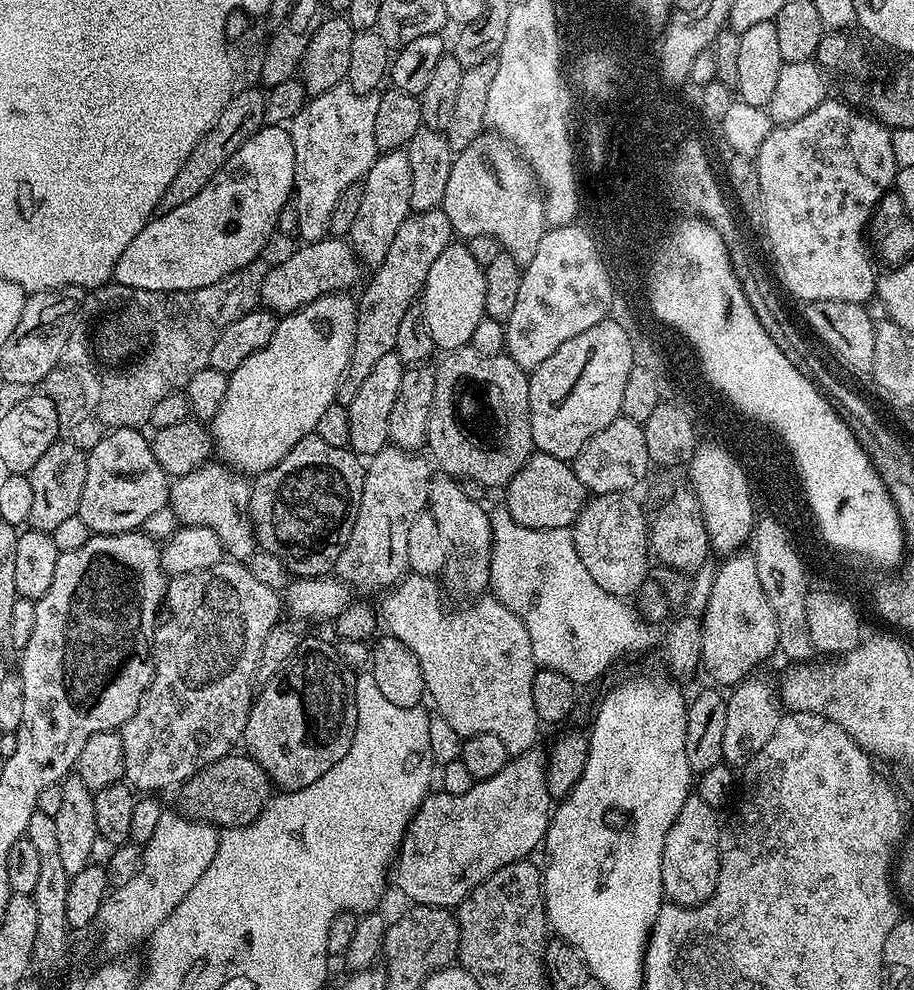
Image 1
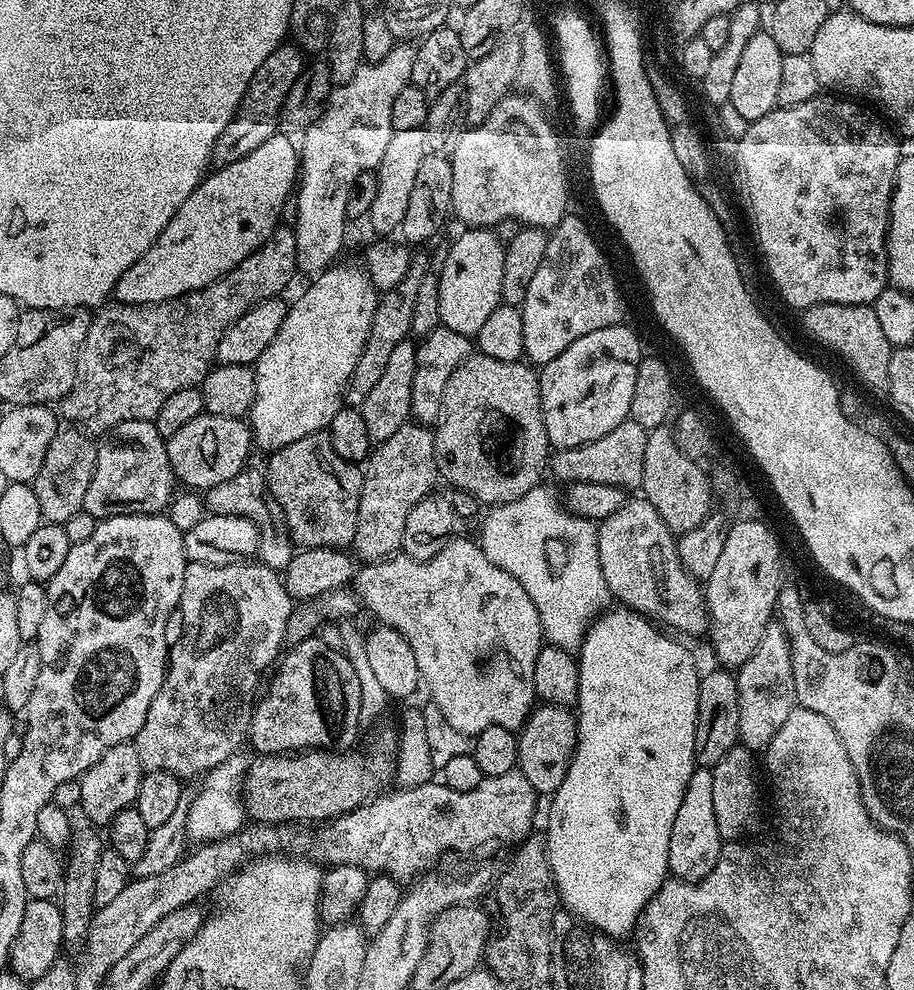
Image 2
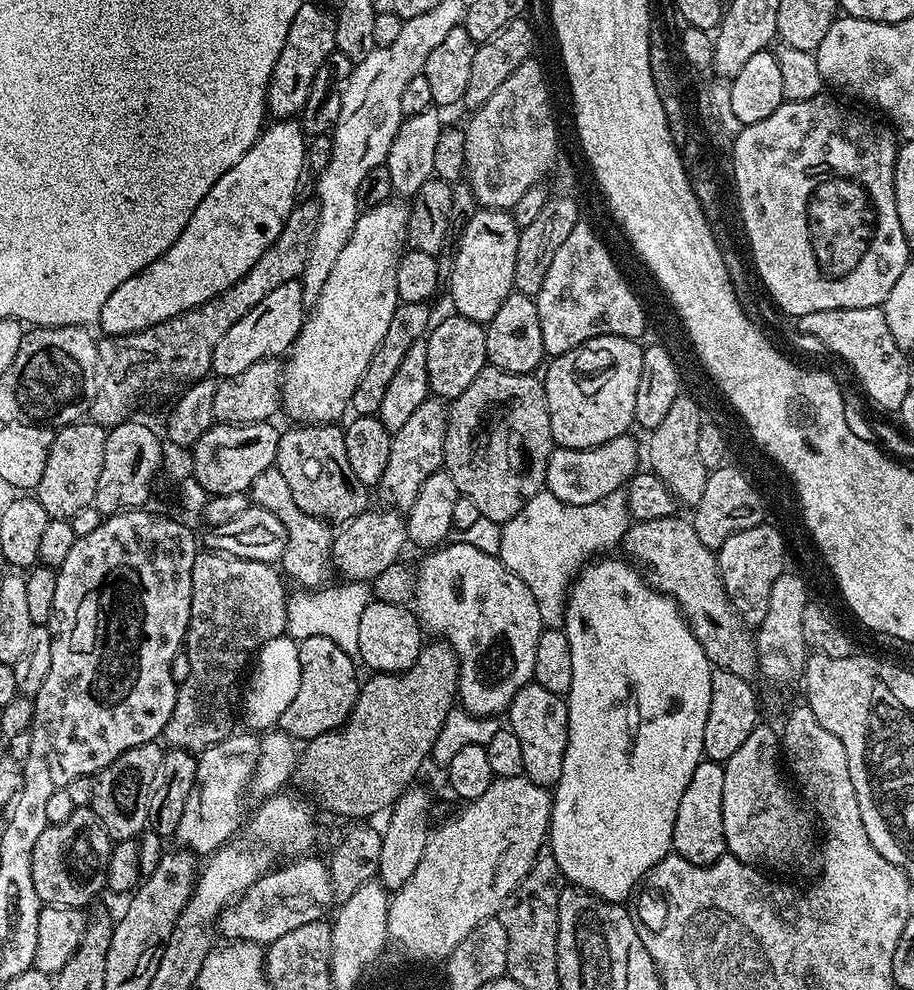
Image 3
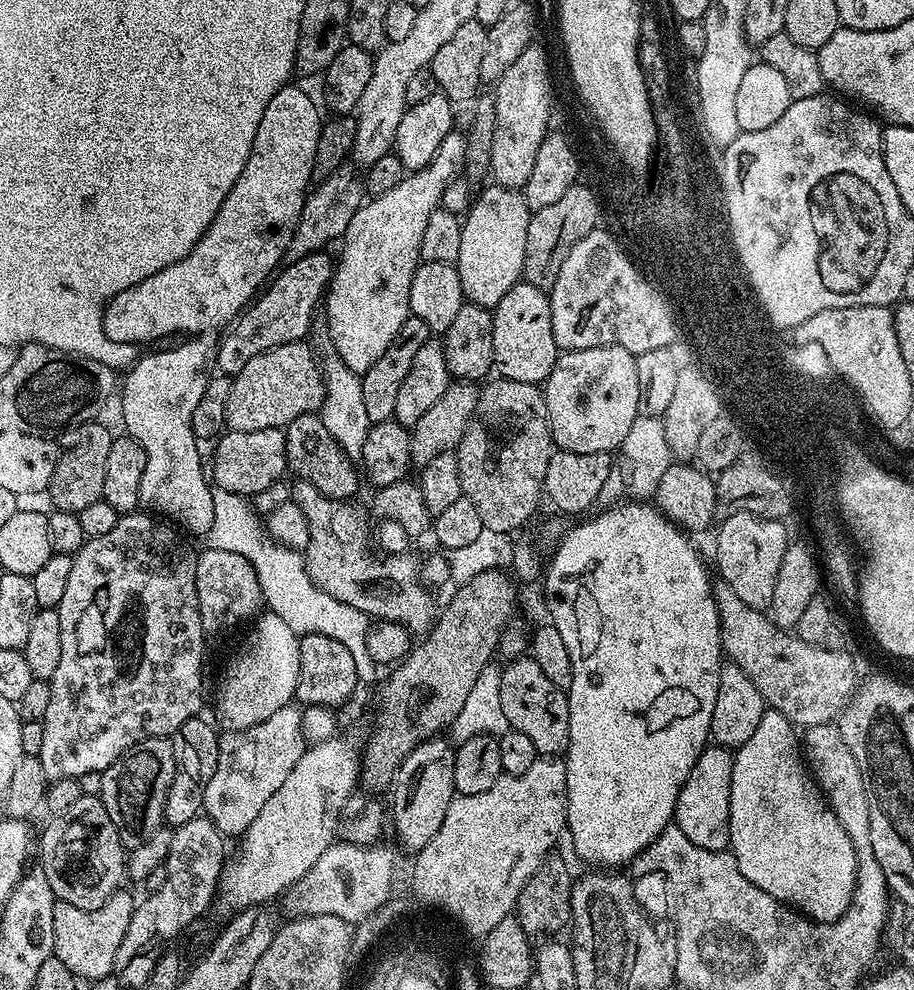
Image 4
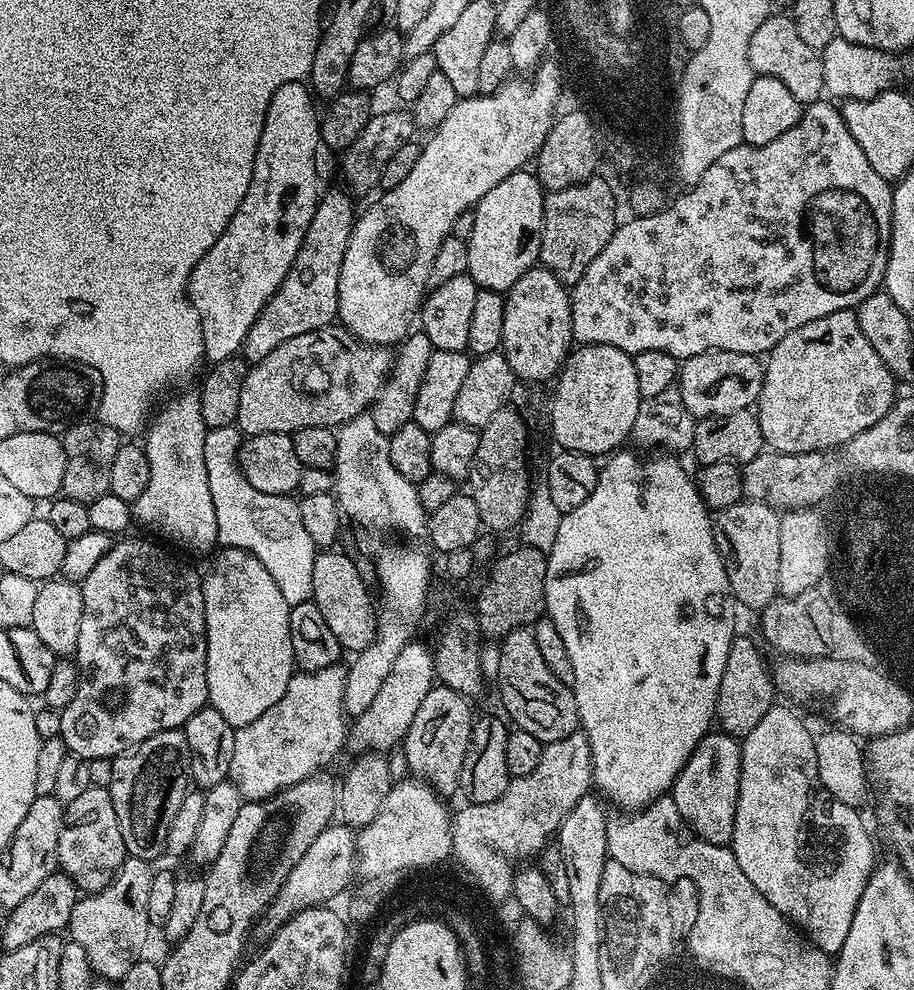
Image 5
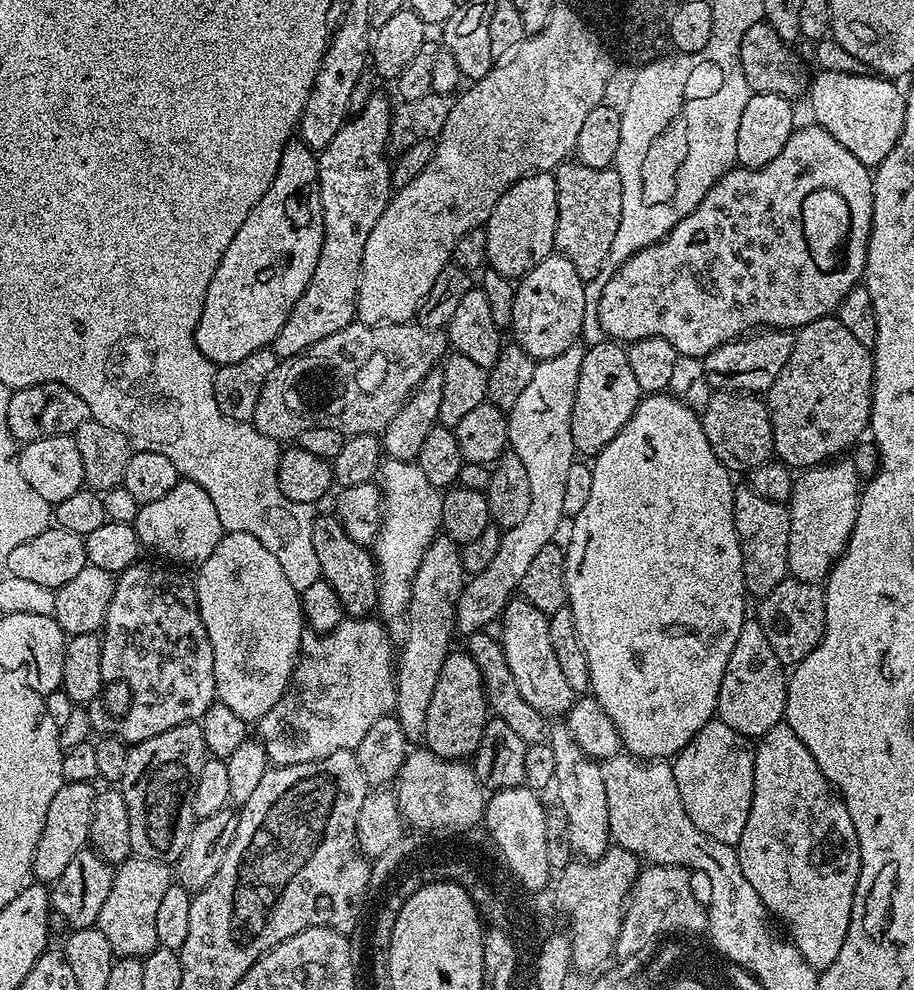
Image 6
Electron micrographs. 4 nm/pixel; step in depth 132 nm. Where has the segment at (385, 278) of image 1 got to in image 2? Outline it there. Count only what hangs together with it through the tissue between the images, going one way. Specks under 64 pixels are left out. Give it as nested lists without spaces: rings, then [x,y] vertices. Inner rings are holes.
[[[410,274],[398,287],[387,289],[377,299],[372,332],[358,358],[358,366],[354,366],[352,379],[348,381],[348,387],[344,389],[344,404],[347,407],[359,408],[363,404],[366,394],[370,394],[371,388],[382,378],[382,374],[386,370],[386,362],[390,359],[394,346],[398,346],[398,342],[409,339],[419,280],[419,275]]]

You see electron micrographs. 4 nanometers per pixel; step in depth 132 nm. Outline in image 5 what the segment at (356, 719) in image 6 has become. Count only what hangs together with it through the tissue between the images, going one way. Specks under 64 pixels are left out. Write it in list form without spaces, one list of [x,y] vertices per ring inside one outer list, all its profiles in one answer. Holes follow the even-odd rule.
[[[339,663],[313,672],[297,671],[286,686],[286,694],[282,694],[282,698],[278,698],[278,702],[274,702],[274,706],[270,706],[270,710],[262,714],[262,718],[254,718],[254,722],[236,729],[234,758],[230,758],[228,774],[245,801],[265,800],[275,792],[286,790],[306,777],[327,769],[324,767],[331,762],[350,736],[350,724],[346,719],[343,700],[347,674],[347,667]]]

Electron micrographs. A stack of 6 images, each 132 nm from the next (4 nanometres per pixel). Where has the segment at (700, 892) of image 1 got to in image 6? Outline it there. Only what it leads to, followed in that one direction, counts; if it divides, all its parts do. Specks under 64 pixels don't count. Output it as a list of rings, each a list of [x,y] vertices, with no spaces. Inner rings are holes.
[[[718,718],[708,721],[698,734],[681,752],[676,753],[671,761],[674,782],[678,782],[678,794],[682,794],[682,806],[686,806],[686,814],[690,814],[690,822],[702,830],[702,834],[714,838],[723,844],[737,845],[742,838],[742,830],[746,830],[746,818],[750,818],[750,802],[754,794],[754,758],[756,749],[749,737],[738,734],[738,730],[730,730],[726,722]]]

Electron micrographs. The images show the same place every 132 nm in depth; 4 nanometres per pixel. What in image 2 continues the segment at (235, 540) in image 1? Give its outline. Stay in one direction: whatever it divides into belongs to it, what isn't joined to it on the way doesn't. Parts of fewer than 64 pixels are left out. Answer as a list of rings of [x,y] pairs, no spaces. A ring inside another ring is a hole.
[[[245,466],[229,481],[210,488],[206,492],[206,508],[212,514],[241,516],[250,522],[254,522],[256,529],[260,531],[259,563],[282,570],[292,560],[294,541],[291,535],[282,527],[281,521],[270,503],[266,476],[261,469],[259,472],[258,469],[252,468],[252,466]]]

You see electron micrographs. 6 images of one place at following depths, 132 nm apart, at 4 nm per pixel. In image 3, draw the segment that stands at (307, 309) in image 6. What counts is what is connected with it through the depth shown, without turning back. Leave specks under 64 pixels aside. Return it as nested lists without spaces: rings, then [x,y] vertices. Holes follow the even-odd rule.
[[[299,279],[278,286],[278,290],[266,294],[266,298],[262,298],[262,302],[258,302],[258,306],[250,310],[250,314],[238,318],[238,322],[234,322],[230,330],[226,330],[226,335],[218,341],[218,346],[214,346],[211,373],[219,379],[224,379],[240,374],[246,370],[246,366],[254,366],[254,362],[283,357],[298,338],[305,315]]]

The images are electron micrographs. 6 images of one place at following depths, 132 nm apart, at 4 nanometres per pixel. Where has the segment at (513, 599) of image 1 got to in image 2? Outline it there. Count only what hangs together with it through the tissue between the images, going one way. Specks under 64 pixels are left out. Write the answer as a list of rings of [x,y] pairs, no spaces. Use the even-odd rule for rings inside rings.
[[[544,486],[531,488],[522,494],[522,498],[514,498],[514,502],[493,504],[483,513],[484,525],[480,528],[478,543],[494,566],[506,570],[506,574],[515,578],[522,590],[530,594],[530,602],[534,602],[538,610],[545,641],[551,647],[575,653],[592,627],[592,621],[601,615],[605,607],[603,604],[610,600],[610,593],[598,562],[597,525],[585,516],[575,516],[567,507],[561,506],[558,500],[557,504]]]

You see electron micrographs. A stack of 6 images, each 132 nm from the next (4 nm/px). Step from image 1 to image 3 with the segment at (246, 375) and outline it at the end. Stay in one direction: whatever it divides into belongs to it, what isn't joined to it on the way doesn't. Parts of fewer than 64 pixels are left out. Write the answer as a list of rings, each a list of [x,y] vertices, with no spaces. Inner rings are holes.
[[[400,202],[379,204],[373,208],[361,211],[360,215],[357,216],[356,225],[350,234],[350,242],[346,242],[342,254],[338,254],[338,262],[334,262],[334,270],[330,270],[330,278],[326,278],[326,286],[322,286],[322,294],[318,294],[318,302],[305,315],[302,330],[286,353],[286,359],[282,364],[282,379],[280,381],[280,408],[297,425],[330,424],[339,421],[338,418],[344,411],[346,413],[349,411],[354,390],[358,390],[358,382],[362,382],[362,374],[366,374],[366,370],[370,366],[370,358],[374,358],[374,350],[378,350],[378,346],[386,334],[386,329],[390,327],[390,318],[394,318],[396,305],[401,303],[400,295],[396,289],[396,267],[406,248],[408,238],[408,208],[405,205],[402,206],[396,203]]]

